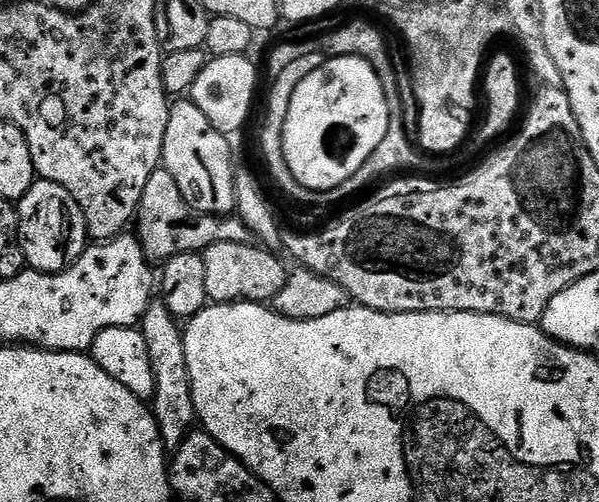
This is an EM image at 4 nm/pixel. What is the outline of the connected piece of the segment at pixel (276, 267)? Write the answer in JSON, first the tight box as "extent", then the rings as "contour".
{"extent":[201,242,289,304],"contour":[[[217,242],[209,246],[201,254],[205,262],[205,286],[207,298],[211,304],[237,304],[250,302],[252,304],[267,304],[274,296],[281,294],[287,285],[289,268],[278,260],[274,251],[255,244],[238,244],[237,242]]]}

